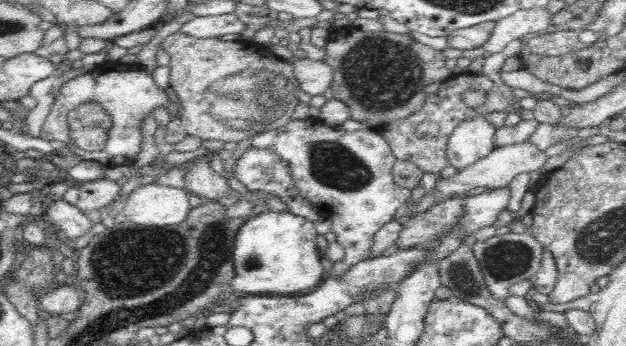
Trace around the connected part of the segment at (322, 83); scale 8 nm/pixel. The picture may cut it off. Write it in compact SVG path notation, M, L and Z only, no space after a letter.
M297 54L291 65L301 90L311 97L322 95L328 86L331 86L332 69L324 61L308 59L303 54Z

